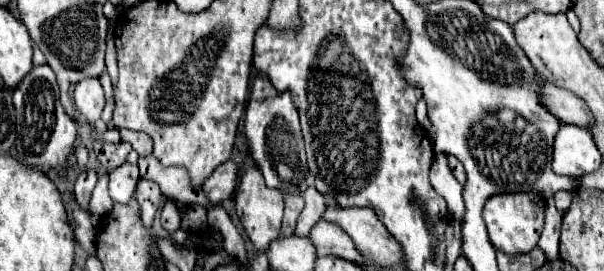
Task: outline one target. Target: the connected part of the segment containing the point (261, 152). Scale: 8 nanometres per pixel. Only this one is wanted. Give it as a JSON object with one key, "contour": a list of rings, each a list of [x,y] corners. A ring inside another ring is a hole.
{"contour":[[[262,75],[256,77],[252,87],[252,95],[244,117],[244,135],[250,155],[256,167],[262,171],[264,183],[286,195],[290,193],[302,195],[306,189],[308,165],[306,165],[306,151],[300,133],[300,123],[298,123],[298,111],[290,99],[290,93],[288,91],[278,93],[268,85],[268,81]]]}

